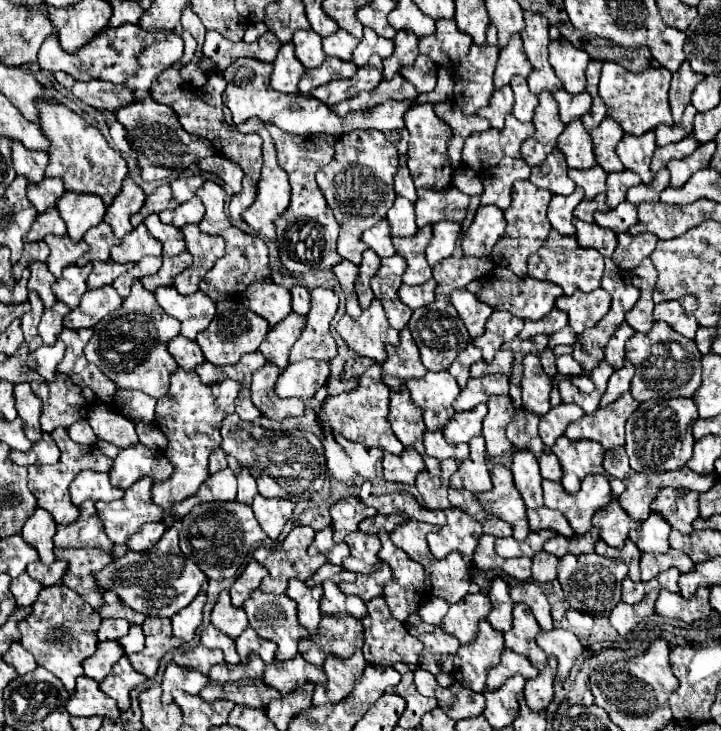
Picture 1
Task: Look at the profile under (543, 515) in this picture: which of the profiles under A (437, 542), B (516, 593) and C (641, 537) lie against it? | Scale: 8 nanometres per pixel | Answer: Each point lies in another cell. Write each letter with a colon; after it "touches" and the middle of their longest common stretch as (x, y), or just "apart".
A: apart
B: apart
C: apart

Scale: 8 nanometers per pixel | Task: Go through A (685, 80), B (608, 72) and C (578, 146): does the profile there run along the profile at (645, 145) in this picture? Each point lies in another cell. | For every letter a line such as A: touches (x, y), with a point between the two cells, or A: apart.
A: apart
B: touches (640, 134)
C: apart

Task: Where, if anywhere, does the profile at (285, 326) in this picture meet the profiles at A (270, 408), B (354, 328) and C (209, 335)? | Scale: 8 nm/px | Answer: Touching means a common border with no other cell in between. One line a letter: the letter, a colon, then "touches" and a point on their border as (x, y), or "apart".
A: touches (275, 364)
B: apart
C: touches (265, 339)

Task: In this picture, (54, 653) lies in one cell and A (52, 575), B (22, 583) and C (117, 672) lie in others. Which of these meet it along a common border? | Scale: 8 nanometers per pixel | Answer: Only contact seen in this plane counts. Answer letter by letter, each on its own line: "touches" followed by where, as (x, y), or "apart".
A: touches (52, 585)
B: touches (37, 596)
C: apart

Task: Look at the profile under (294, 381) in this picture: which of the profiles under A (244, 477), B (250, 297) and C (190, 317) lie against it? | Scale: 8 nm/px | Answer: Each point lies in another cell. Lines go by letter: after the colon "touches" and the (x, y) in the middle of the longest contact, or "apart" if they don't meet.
A: apart
B: apart
C: apart

